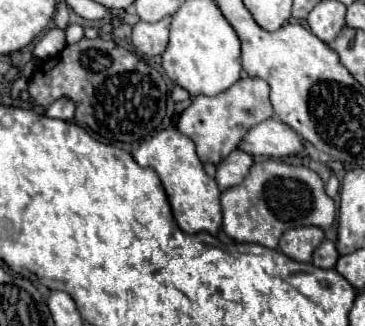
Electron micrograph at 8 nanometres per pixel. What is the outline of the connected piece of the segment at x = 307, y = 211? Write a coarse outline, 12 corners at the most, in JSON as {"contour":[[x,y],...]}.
{"contour":[[249,168],[221,192],[223,232],[277,248],[329,228],[335,202],[311,168]]}

